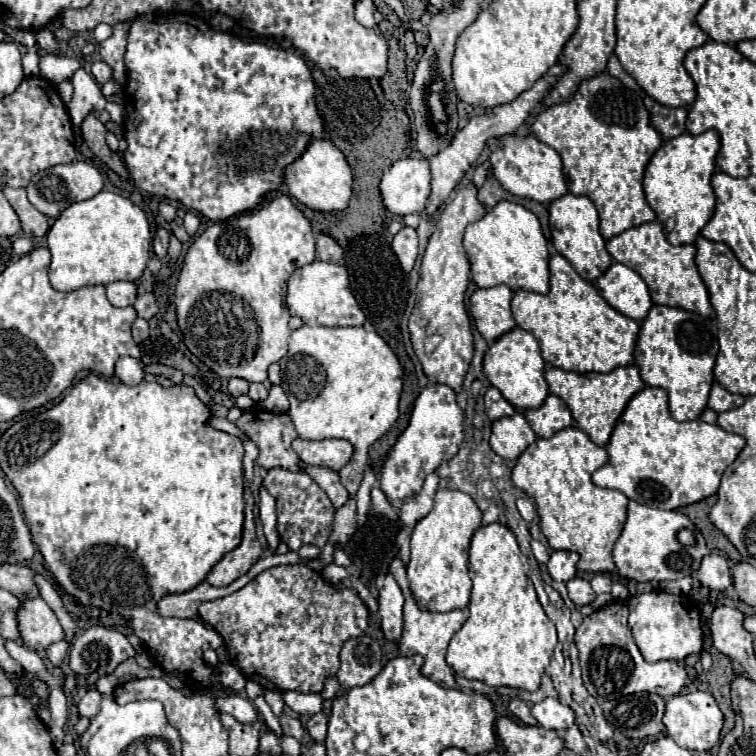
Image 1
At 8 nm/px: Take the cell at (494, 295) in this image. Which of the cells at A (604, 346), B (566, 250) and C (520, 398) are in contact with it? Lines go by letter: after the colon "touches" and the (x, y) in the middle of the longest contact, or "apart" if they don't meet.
A: touches (511, 311)
B: apart
C: touches (502, 335)

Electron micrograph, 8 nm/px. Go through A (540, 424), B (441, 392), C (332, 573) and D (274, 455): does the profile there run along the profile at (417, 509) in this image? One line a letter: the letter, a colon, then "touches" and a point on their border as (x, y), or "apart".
A: apart
B: touches (418, 491)
C: apart
D: apart

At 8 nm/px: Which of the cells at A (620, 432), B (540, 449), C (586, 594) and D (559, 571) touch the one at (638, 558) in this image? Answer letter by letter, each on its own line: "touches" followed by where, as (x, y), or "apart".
A: touches (652, 506)
B: touches (619, 536)
C: apart
D: apart

